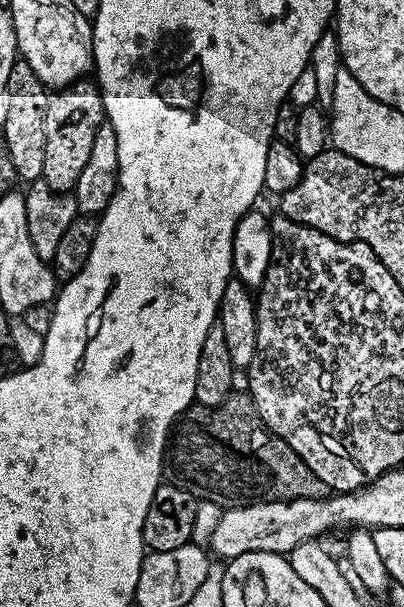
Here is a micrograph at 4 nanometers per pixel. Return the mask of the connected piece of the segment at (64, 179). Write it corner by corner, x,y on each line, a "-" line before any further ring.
79,81
55,90
46,100
44,109
44,169
42,180
57,191
73,192
76,181
92,150
96,129
104,125
106,110
101,90
93,82

